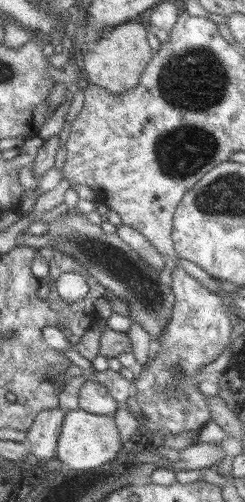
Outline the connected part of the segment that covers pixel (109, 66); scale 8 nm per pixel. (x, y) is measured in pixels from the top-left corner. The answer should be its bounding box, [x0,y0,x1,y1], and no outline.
[81,21,153,95]

